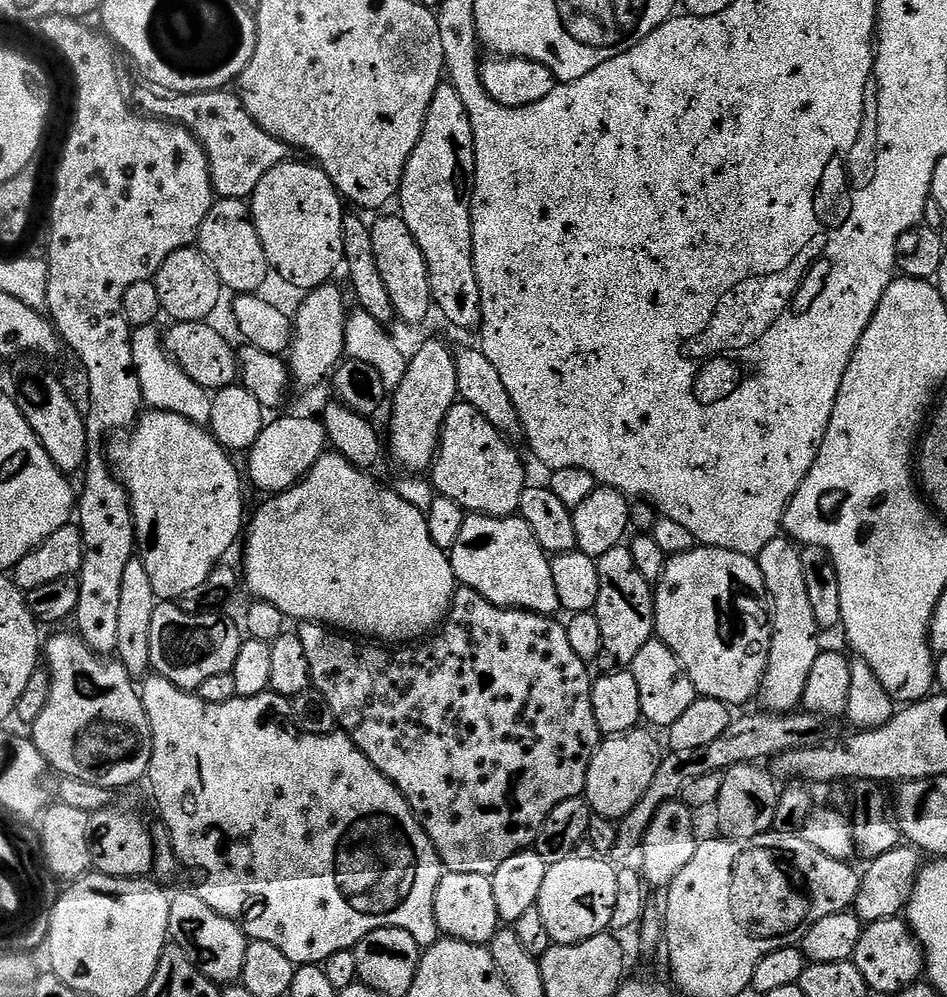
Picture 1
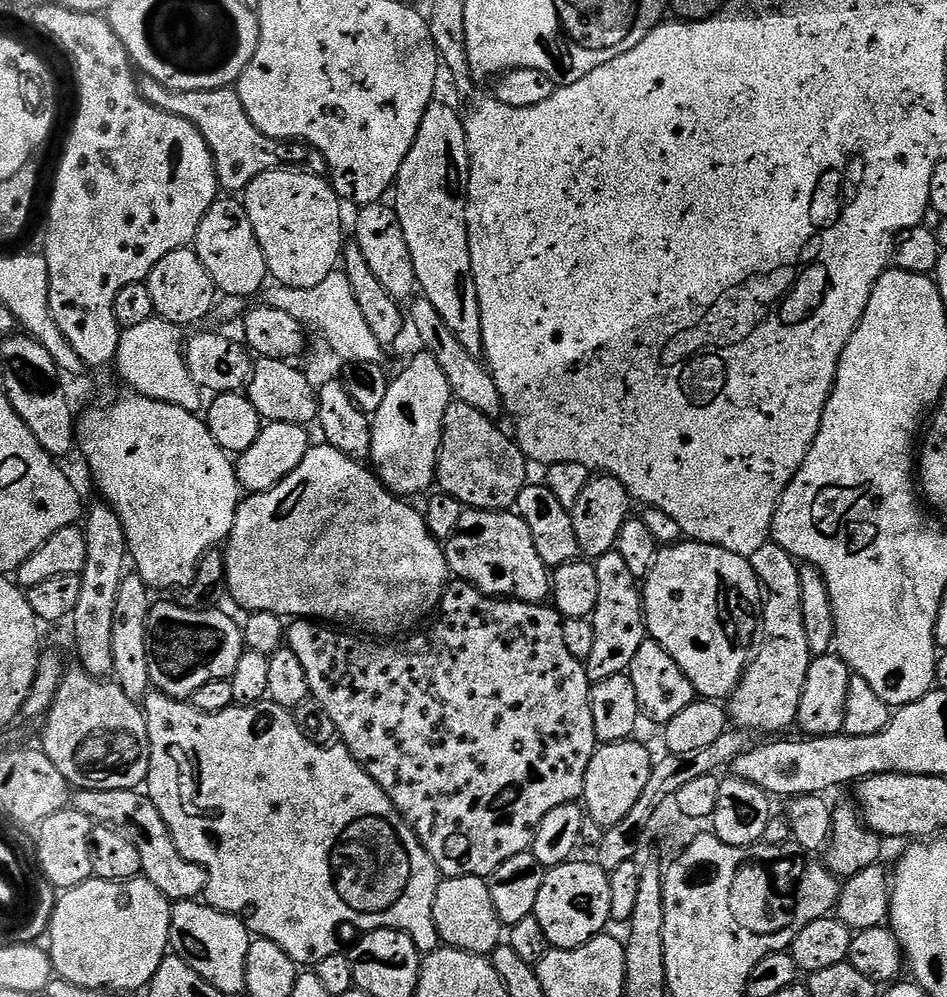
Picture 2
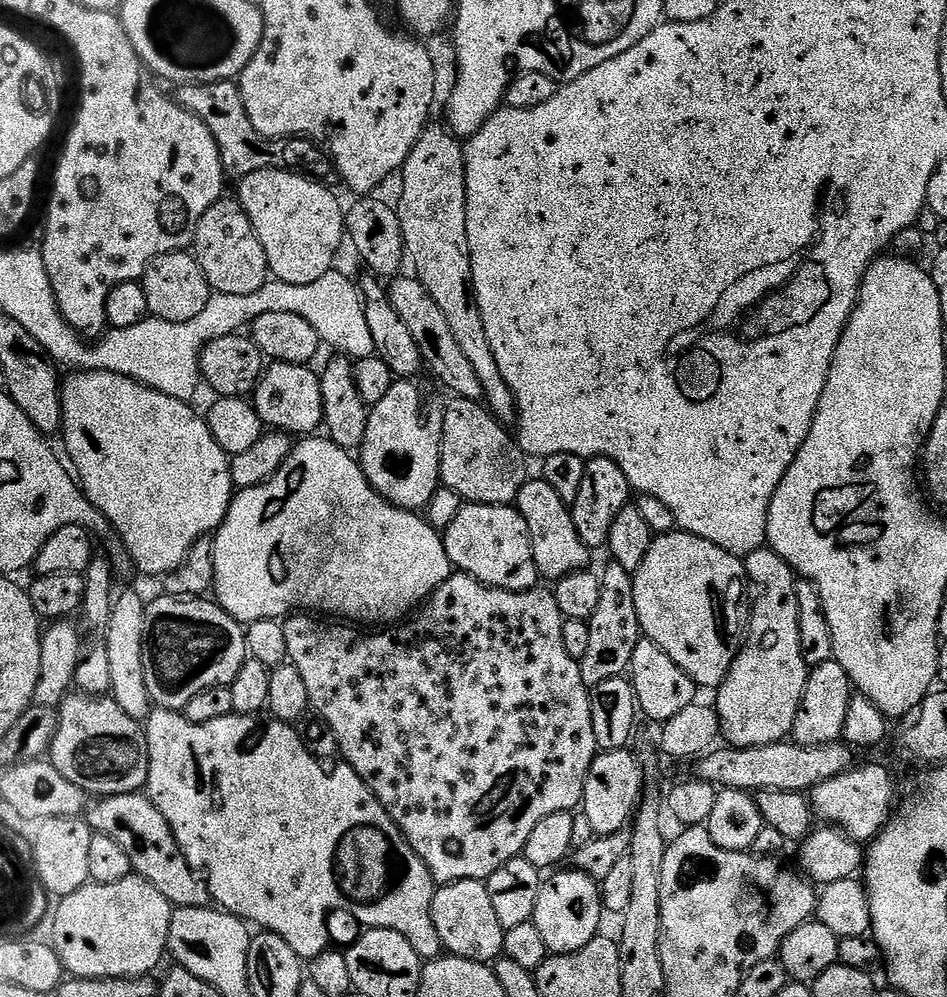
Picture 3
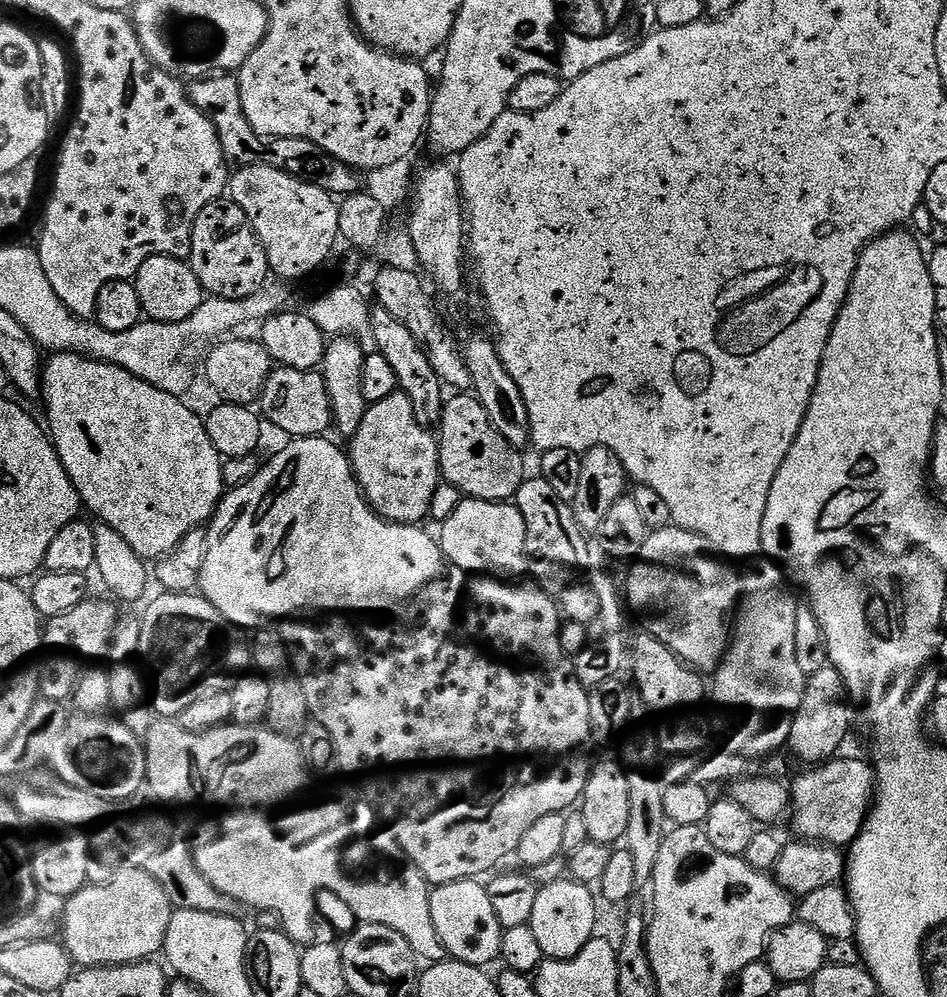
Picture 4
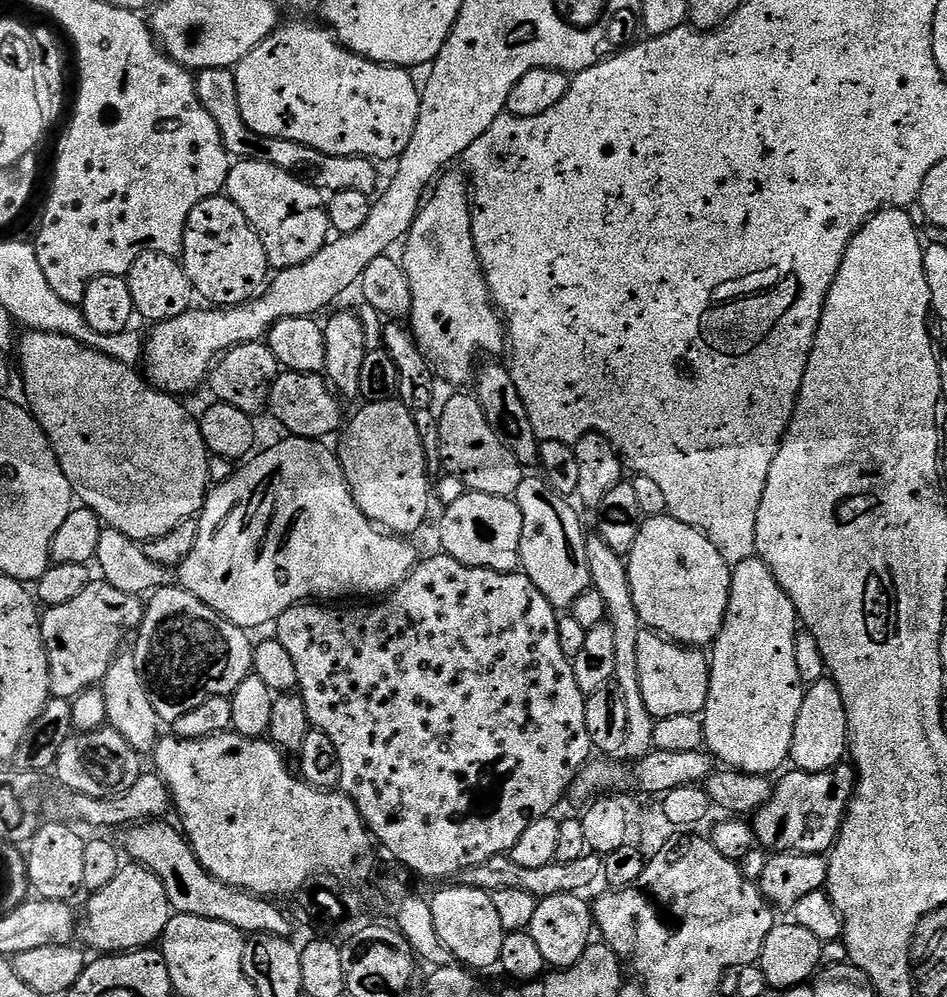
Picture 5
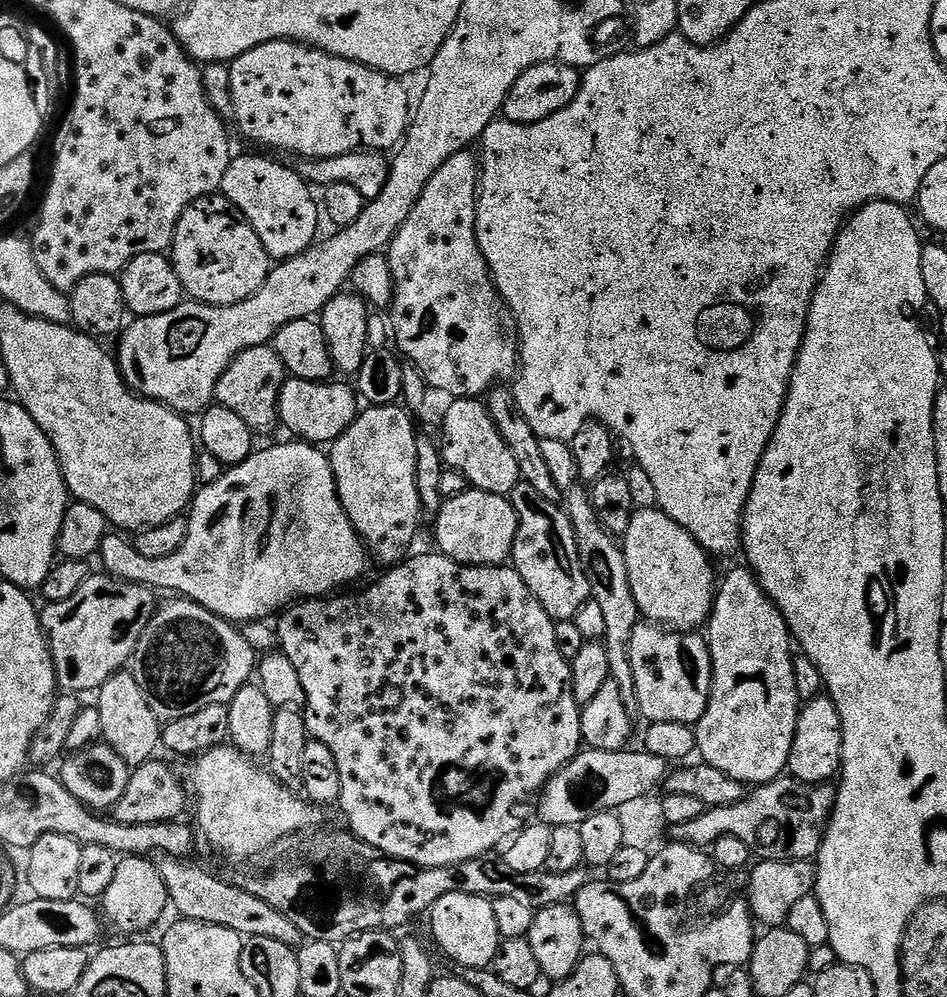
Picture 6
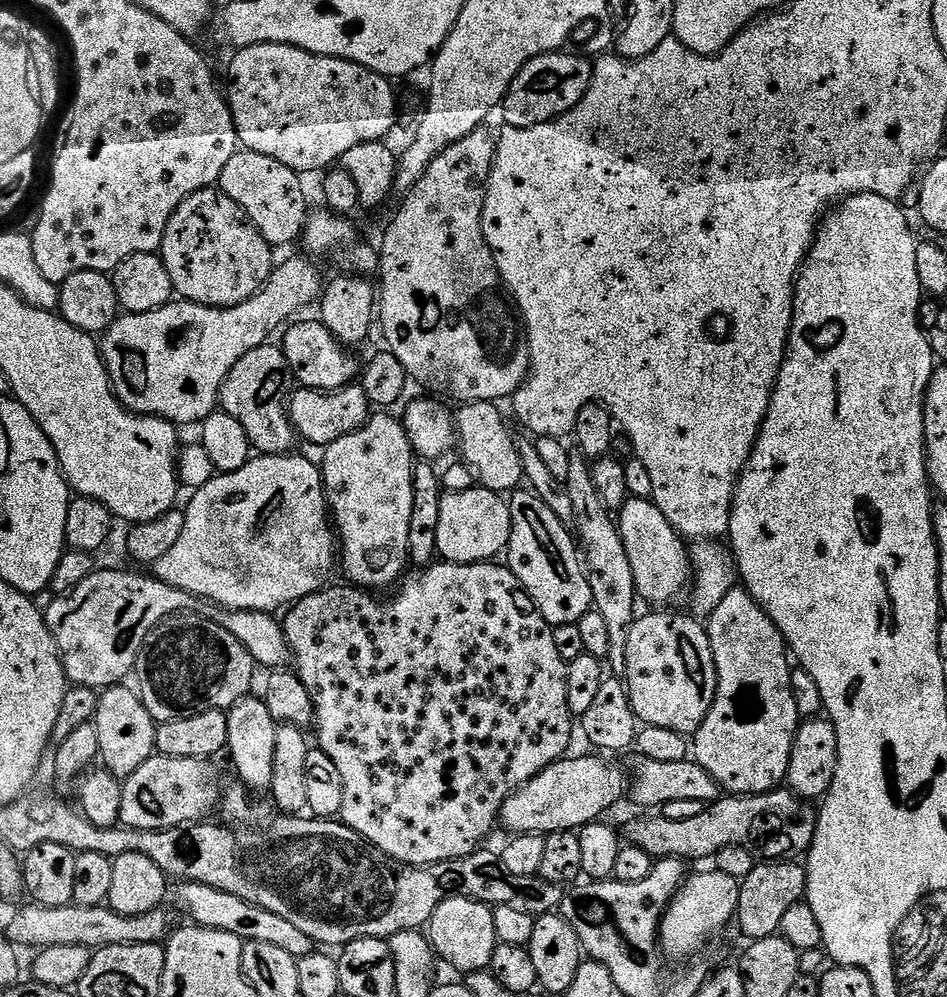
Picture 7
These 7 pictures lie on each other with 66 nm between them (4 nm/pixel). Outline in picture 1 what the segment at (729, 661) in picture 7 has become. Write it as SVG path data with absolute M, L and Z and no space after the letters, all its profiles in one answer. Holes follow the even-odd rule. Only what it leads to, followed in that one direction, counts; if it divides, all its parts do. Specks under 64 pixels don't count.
M777 538L766 542L766 546L760 551L758 563L764 575L764 591L767 599L772 599L772 608L770 604L772 641L768 651L768 665L764 670L758 693L759 707L766 712L791 712L801 707L806 690L806 678L810 678L814 658L818 658L822 651L820 640L816 637L818 629L814 618L814 608L810 606L810 598L806 595L806 578L802 578L800 548L791 539Z

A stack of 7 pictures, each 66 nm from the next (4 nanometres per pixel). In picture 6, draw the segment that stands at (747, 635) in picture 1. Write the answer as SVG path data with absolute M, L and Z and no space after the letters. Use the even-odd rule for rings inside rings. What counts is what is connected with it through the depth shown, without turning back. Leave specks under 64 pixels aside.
M659 507L641 508L633 512L630 518L630 526L622 538L622 547L626 558L626 570L630 574L630 590L634 590L634 602L638 602L638 610L645 621L663 626L669 630L700 630L707 625L708 617L712 615L712 604L716 601L718 572L716 576L715 570L712 569L711 562L713 563L713 561L710 559L709 553L705 552L701 544L685 528L678 526L678 522L674 522L674 518L670 518L665 512L660 511Z

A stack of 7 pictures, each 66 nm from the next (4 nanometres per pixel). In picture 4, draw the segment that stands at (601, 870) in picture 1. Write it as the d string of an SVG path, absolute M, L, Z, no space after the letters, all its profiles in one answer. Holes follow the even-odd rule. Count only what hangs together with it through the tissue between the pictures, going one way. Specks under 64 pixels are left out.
M556 880L553 884L543 885L534 898L534 914L531 928L536 941L542 946L542 954L550 960L569 960L597 935L596 900L593 889L577 880Z

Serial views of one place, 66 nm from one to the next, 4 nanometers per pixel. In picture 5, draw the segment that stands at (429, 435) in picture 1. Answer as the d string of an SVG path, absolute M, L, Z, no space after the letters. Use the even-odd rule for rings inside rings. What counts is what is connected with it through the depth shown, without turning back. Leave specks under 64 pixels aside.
M397 398L364 404L351 420L352 417L339 437L338 455L358 510L383 531L401 538L411 537L411 532L418 531L428 516L430 473L426 450L410 410Z

